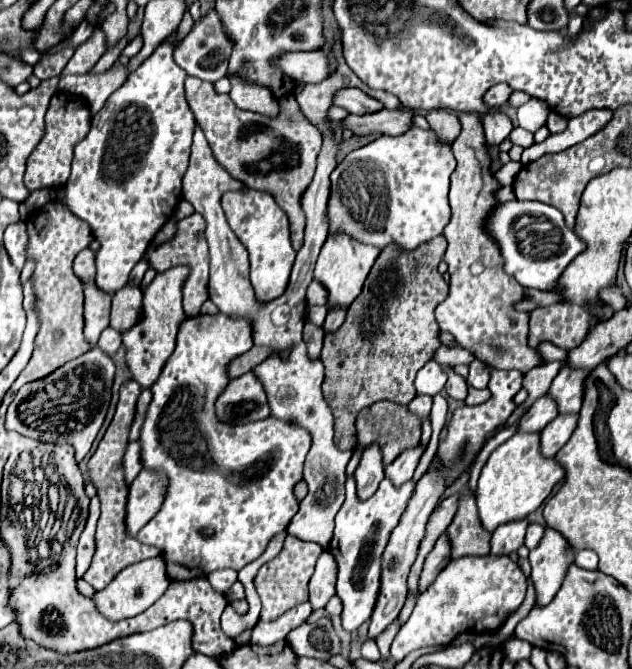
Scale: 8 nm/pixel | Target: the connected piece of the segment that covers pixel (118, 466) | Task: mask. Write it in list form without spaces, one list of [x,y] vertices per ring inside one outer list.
[[[126,380],[120,386],[120,398],[118,398],[116,414],[114,414],[104,438],[100,440],[98,450],[88,460],[88,480],[96,486],[102,514],[100,514],[100,520],[98,520],[98,526],[96,526],[96,552],[94,552],[92,562],[90,562],[90,568],[86,570],[86,574],[82,578],[88,584],[92,584],[96,590],[102,590],[128,564],[134,564],[134,562],[158,556],[158,550],[154,546],[140,544],[136,538],[130,538],[126,534],[126,530],[124,530],[128,484],[124,482],[122,454],[126,450],[128,430],[130,430],[130,424],[132,424],[132,418],[134,418],[134,406],[136,406],[138,394],[140,394],[140,384],[136,380]]]

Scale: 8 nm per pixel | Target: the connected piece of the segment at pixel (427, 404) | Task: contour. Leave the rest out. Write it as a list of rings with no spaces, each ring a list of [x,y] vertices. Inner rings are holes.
[[[416,396],[408,408],[414,412],[414,416],[418,416],[420,420],[426,420],[430,416],[430,410],[432,410],[432,398],[430,396]]]

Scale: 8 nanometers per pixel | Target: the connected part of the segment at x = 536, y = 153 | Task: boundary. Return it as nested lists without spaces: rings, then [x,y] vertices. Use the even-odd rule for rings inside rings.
[[[592,108],[592,112],[584,112],[572,120],[568,120],[568,128],[560,134],[550,134],[544,142],[540,144],[532,144],[530,148],[526,148],[522,152],[522,164],[528,164],[548,152],[560,152],[566,150],[582,140],[586,140],[588,136],[592,136],[594,132],[598,132],[606,122],[610,122],[612,118],[612,110],[608,108]]]

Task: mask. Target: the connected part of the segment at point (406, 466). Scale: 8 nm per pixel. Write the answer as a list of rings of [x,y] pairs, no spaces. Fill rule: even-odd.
[[[420,446],[412,448],[412,450],[404,450],[404,452],[386,468],[386,478],[392,480],[392,484],[396,484],[396,486],[408,482],[408,480],[412,478],[412,474],[414,474],[416,466],[418,466],[418,460],[420,460],[422,452],[424,452],[424,450],[422,450]]]

